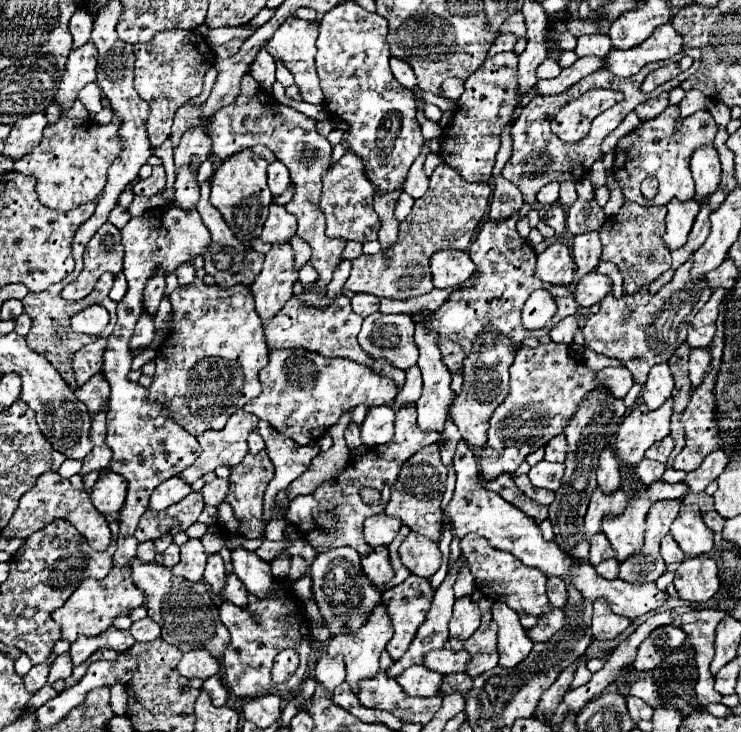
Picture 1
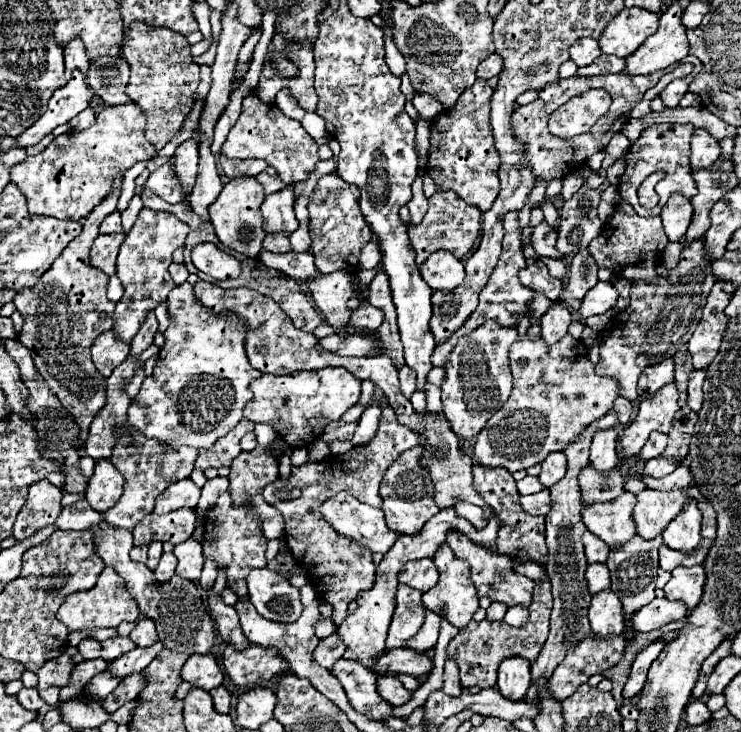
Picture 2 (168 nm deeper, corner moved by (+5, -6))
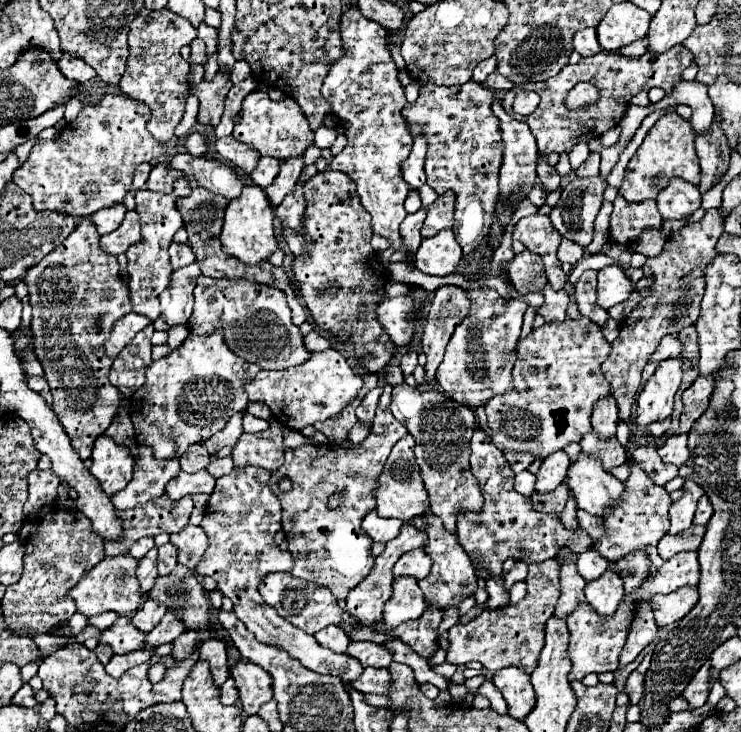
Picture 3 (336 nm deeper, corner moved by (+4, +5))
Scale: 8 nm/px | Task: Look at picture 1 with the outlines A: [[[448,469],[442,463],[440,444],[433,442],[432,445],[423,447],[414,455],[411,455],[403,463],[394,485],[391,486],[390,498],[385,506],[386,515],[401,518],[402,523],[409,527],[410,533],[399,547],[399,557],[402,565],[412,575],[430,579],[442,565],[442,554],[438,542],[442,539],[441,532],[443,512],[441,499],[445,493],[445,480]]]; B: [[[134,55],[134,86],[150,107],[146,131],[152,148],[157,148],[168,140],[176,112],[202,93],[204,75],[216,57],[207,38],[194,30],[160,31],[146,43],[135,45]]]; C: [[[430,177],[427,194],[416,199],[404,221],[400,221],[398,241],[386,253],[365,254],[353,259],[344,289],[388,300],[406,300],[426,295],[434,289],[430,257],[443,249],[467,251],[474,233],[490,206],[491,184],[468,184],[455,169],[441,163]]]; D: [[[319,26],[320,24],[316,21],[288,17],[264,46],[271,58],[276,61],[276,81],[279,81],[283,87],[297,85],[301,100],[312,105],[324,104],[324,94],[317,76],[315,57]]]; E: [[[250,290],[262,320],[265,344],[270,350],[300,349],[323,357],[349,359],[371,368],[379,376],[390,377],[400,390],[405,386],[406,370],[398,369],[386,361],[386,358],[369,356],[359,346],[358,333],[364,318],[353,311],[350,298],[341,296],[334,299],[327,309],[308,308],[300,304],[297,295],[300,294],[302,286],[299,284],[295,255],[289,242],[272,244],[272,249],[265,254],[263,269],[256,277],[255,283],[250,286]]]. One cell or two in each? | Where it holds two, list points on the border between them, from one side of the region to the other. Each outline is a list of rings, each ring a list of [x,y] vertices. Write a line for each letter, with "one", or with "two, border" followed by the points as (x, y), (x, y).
A: two, border (410, 531), (419, 532), (437, 543)
B: one
C: one
D: two, border (276, 61), (280, 60), (292, 74), (294, 84)
E: two, border (298, 282), (293, 287), (293, 293), (282, 306), (272, 316), (262, 320)

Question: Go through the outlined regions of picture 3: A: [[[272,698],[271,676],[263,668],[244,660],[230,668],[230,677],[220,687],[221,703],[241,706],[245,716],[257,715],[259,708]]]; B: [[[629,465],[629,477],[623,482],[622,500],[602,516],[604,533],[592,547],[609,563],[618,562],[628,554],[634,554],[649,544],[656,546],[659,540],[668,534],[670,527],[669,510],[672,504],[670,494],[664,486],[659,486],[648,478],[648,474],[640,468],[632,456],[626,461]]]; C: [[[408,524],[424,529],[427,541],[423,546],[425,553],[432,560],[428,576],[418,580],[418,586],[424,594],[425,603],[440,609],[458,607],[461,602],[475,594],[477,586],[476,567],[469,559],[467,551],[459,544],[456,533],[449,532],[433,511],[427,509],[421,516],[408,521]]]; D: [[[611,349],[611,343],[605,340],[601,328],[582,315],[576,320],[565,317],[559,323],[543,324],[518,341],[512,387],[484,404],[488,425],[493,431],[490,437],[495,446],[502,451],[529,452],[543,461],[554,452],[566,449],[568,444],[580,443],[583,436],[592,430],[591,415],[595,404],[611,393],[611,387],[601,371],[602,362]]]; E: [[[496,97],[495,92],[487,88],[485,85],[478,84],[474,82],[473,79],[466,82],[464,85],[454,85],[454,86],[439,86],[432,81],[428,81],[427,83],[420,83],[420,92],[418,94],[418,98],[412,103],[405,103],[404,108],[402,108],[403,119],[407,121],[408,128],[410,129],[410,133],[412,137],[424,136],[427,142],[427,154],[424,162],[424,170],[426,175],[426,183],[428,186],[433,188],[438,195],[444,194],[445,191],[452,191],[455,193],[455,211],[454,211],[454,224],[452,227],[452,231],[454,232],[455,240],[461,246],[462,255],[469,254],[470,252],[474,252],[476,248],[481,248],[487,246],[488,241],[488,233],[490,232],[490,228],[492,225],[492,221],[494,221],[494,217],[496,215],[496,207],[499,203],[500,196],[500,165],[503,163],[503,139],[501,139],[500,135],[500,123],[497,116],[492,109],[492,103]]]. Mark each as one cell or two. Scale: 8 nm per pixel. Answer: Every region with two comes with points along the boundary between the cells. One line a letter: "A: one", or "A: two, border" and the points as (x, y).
A: two, border (231, 676), (238, 692), (239, 704)
B: one
C: one
D: one
E: one

